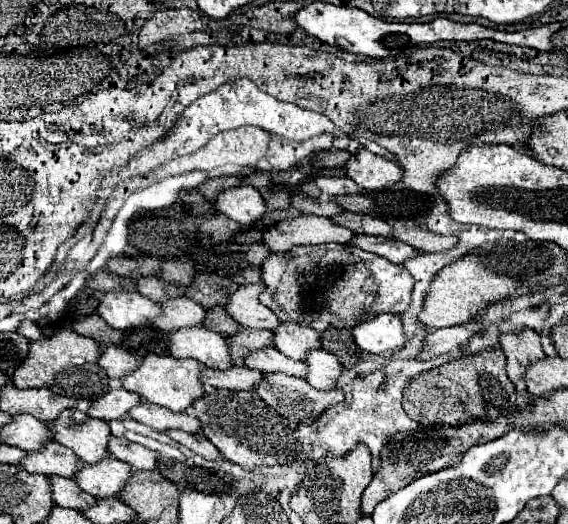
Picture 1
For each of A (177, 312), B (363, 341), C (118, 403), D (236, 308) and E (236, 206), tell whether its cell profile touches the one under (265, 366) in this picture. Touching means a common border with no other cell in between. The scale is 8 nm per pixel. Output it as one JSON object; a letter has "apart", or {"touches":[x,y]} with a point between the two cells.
{"A":"apart","B":"apart","C":"apart","D":"apart","E":"apart"}

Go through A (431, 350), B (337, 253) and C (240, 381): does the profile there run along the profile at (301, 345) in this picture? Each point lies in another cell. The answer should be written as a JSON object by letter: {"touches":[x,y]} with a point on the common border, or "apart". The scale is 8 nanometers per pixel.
{"A":"apart","B":{"touches":[301,323]},"C":"apart"}

